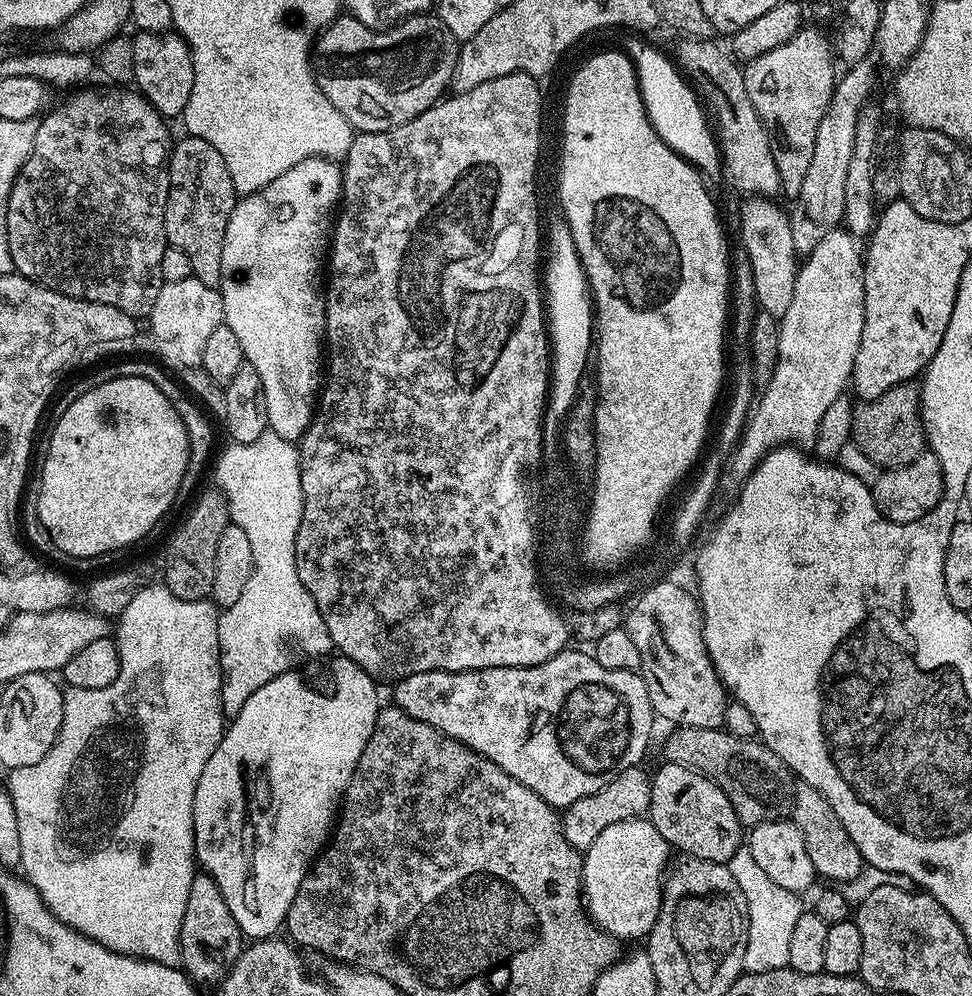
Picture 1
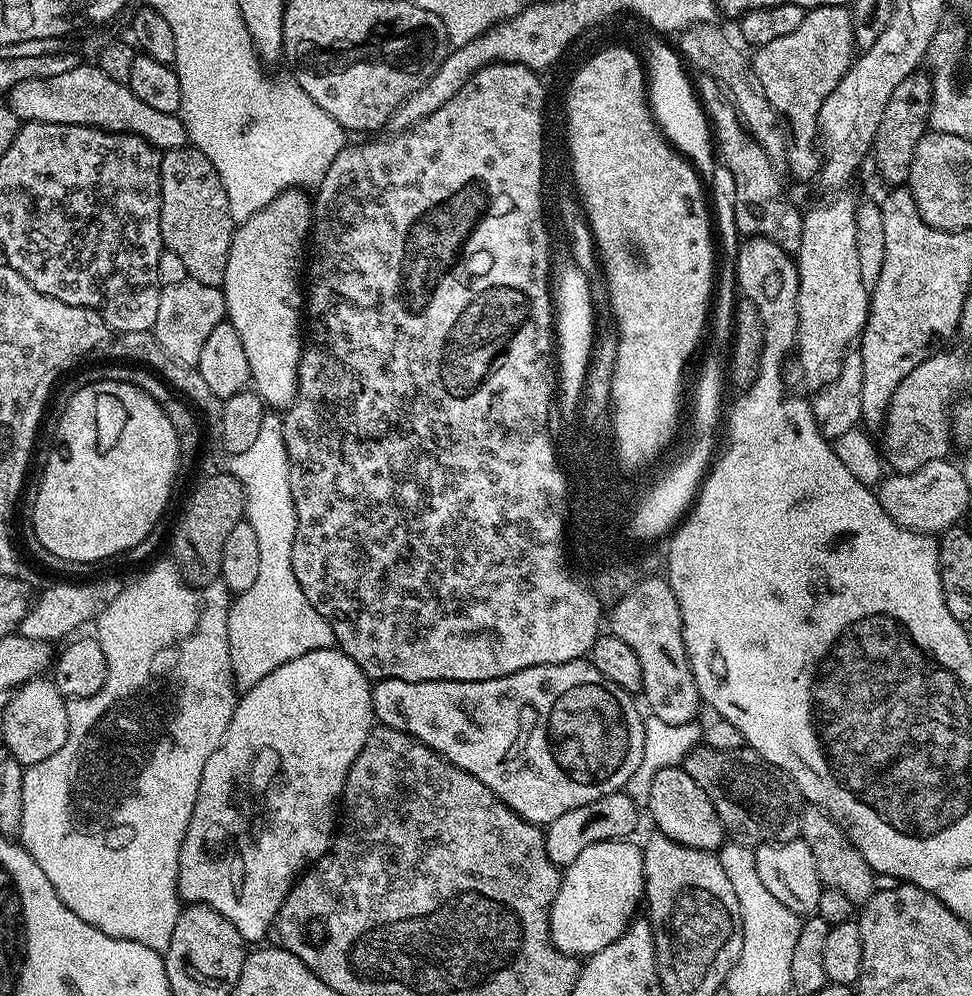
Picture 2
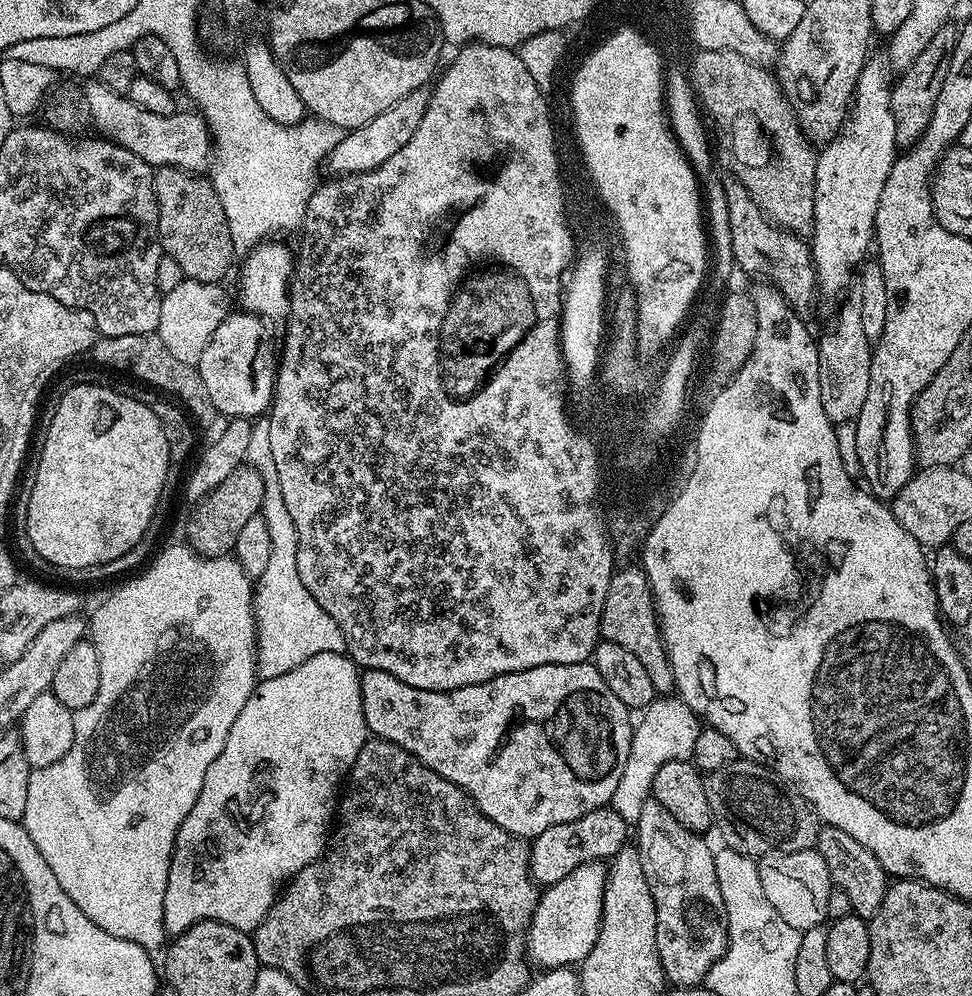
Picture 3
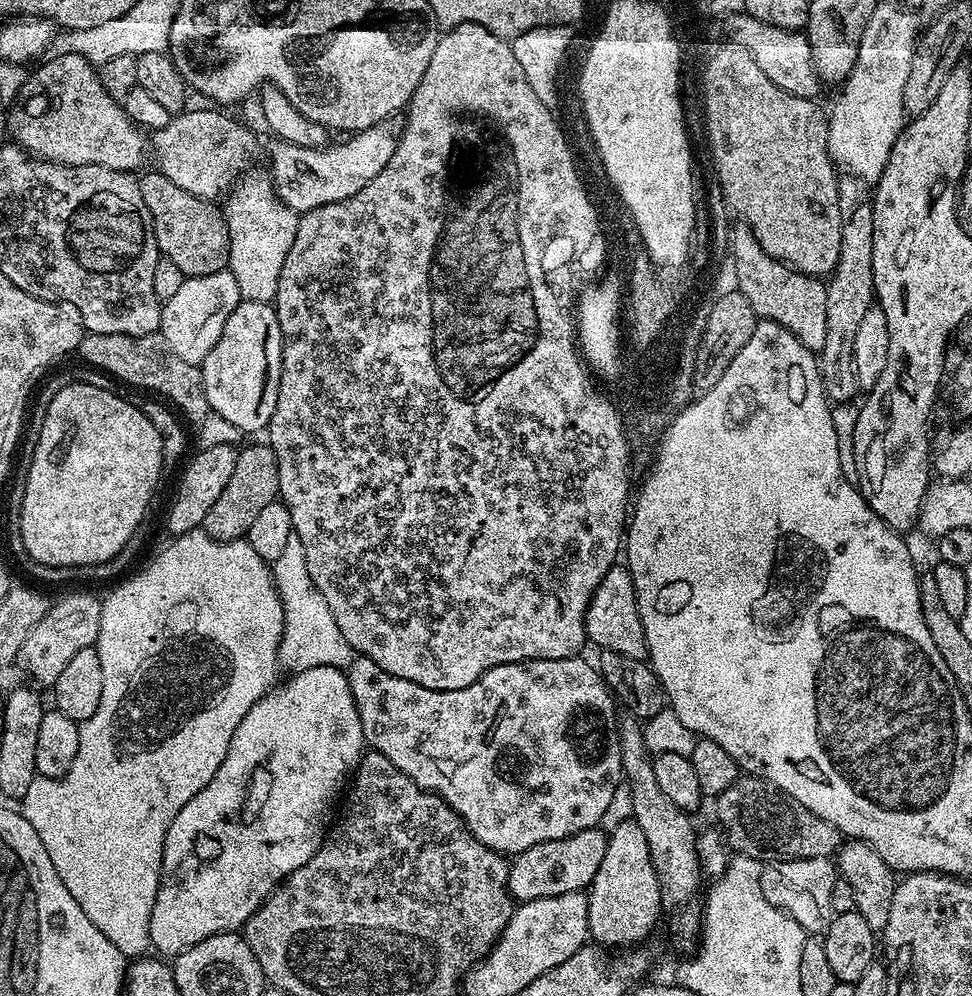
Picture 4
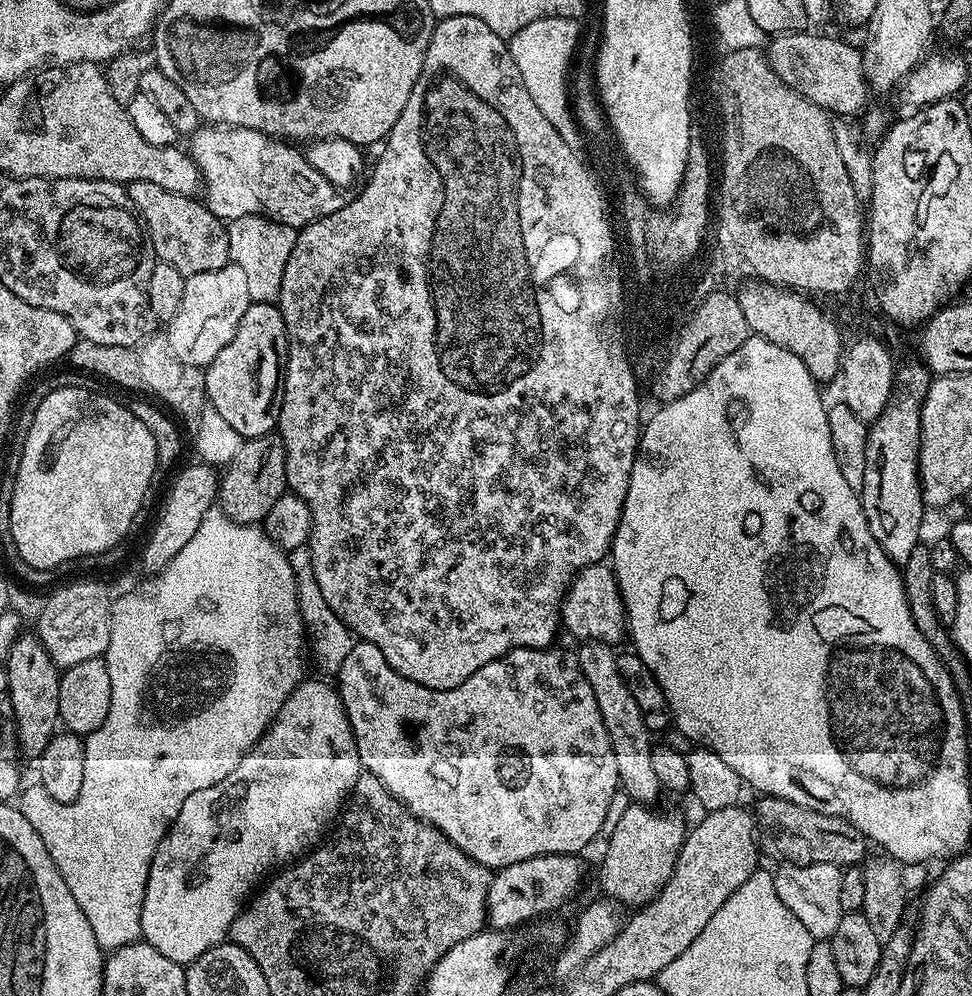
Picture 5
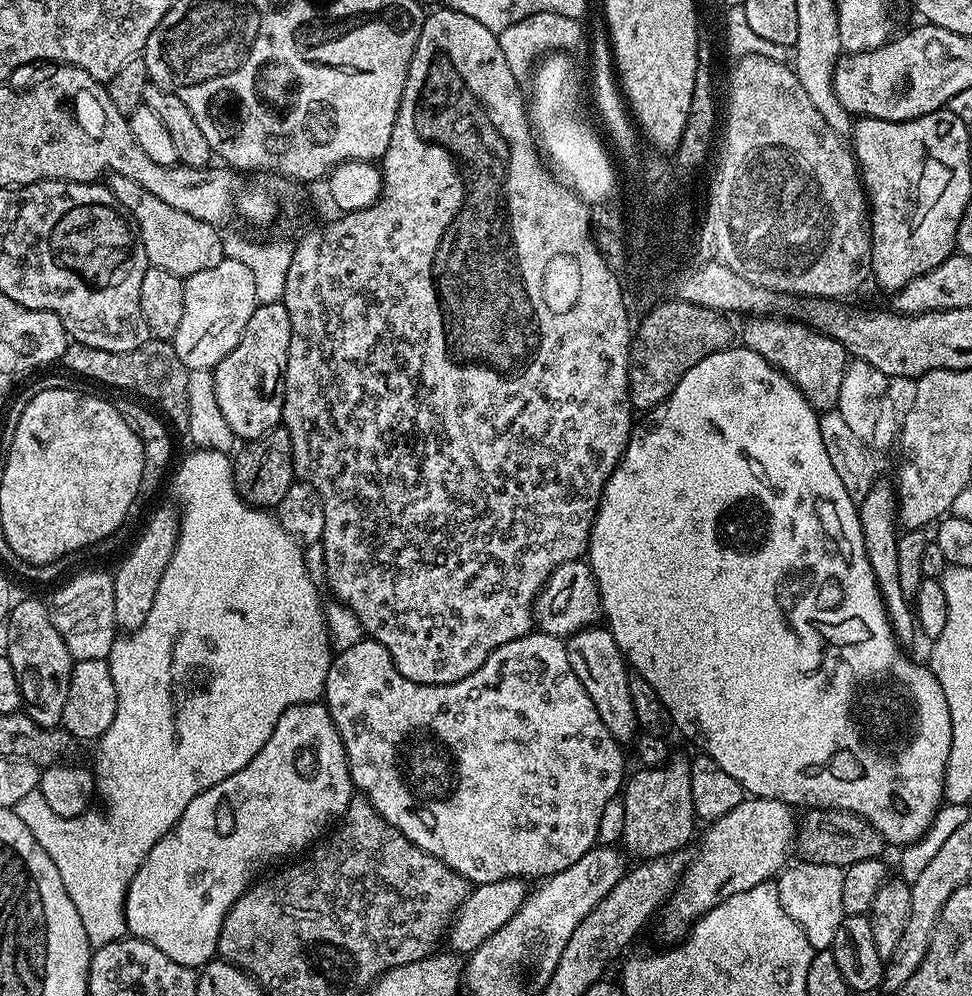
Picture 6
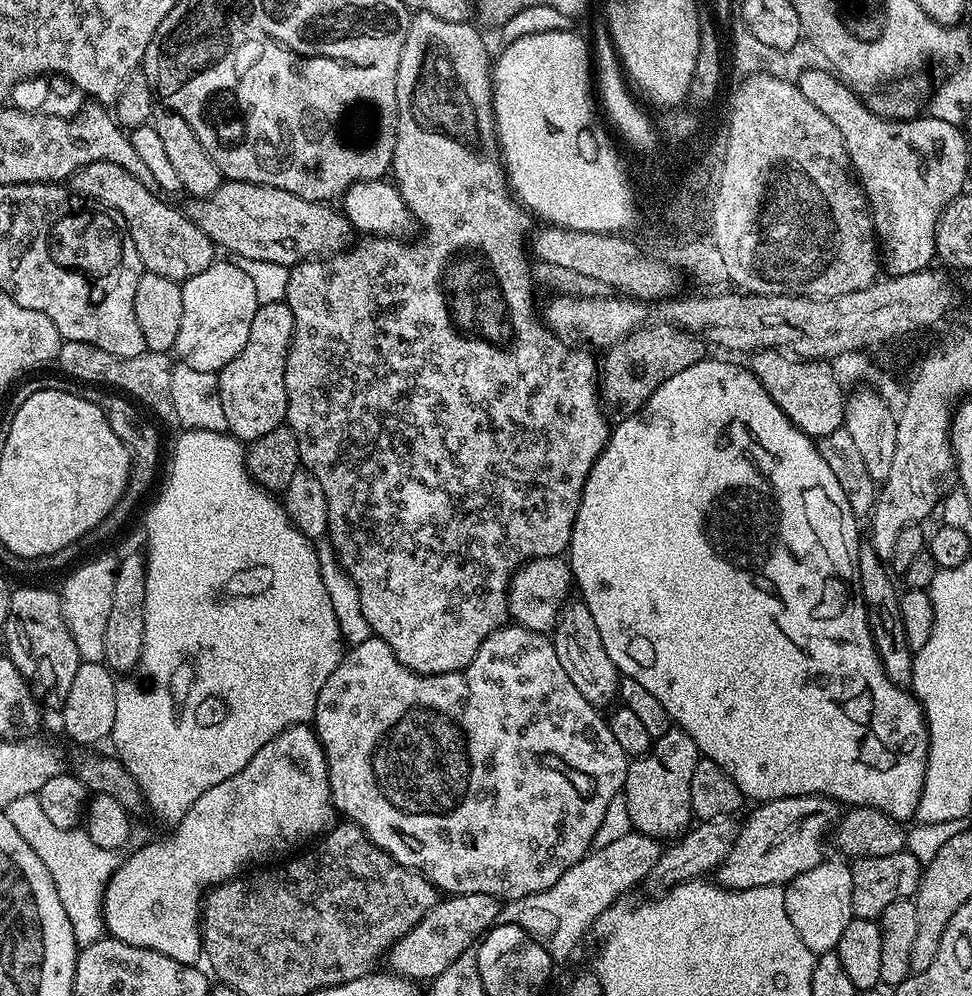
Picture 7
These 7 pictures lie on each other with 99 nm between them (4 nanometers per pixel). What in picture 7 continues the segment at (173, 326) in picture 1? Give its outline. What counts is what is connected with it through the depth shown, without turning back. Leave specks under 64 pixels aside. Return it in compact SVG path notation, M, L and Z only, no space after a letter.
M214 262L202 274L194 274L182 284L182 326L174 352L179 363L203 372L219 373L246 346L250 322L254 322L258 307L254 283L246 271L234 262L220 263Z

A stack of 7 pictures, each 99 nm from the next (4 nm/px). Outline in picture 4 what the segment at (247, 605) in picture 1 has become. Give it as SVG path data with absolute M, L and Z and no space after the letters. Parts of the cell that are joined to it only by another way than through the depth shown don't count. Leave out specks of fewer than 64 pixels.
M293 534L287 540L282 554L271 565L272 581L282 602L284 611L284 629L278 646L278 664L285 673L295 674L302 670L314 670L316 666L334 666L347 670L354 659L350 642L338 630L338 622L334 622L334 614L330 614L330 606L326 606L326 598L318 594L318 586L310 582L310 570L306 570L306 550L302 550L302 542Z

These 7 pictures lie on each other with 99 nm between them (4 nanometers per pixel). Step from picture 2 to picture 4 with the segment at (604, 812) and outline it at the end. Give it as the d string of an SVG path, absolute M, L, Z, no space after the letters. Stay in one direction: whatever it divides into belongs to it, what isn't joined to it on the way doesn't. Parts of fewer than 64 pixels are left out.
M597 826L566 838L558 838L554 842L538 842L538 846L530 846L530 850L520 852L509 863L508 893L513 901L523 902L584 892L591 885L594 874L598 874L598 866L602 866L607 841L608 833Z

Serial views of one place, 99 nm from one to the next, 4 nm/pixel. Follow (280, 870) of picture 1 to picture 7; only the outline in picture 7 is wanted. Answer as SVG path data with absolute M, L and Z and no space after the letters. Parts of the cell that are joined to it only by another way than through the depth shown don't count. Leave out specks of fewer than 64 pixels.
M295 724L294 727L287 728L282 734L275 736L270 742L266 742L266 746L262 746L262 750L258 750L258 754L254 754L254 758L250 758L248 765L238 774L234 774L234 778L226 778L226 782L218 782L218 786L210 786L210 790L206 790L206 794L202 794L202 798L198 798L198 802L190 806L188 813L171 829L172 834L165 840L156 840L153 844L142 845L129 860L125 859L121 863L104 892L104 926L107 935L130 946L166 954L166 958L174 958L174 962L195 965L196 959L201 959L202 956L202 901L209 889L218 884L225 884L227 880L237 879L245 870L263 865L260 864L263 860L268 860L279 852L288 852L291 848L298 847L303 840L308 840L311 836L323 837L333 823L332 816L334 817L332 791L328 781L328 760L324 757L324 748L320 745L320 739L316 737L315 731L308 724Z

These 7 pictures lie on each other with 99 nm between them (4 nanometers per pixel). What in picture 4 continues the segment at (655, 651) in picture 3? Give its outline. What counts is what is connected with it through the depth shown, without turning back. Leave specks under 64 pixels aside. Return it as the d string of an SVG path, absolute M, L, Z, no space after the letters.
M623 563L613 564L610 570L606 570L606 578L602 578L602 582L598 582L598 590L594 590L594 594L590 598L590 606L584 615L584 635L591 643L593 640L597 644L597 649L605 652L621 652L626 654L626 658L638 658L647 661L646 630L642 630L642 618L638 614L632 576Z

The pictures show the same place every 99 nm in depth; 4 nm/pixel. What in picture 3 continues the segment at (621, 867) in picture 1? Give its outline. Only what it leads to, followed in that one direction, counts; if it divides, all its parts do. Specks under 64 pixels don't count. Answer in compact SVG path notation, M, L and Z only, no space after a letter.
M593 862L578 866L578 870L566 874L562 882L554 882L541 891L532 925L526 933L526 956L533 965L541 964L539 967L544 970L567 968L587 958L590 950L594 950L594 942L598 942L607 881L607 867Z

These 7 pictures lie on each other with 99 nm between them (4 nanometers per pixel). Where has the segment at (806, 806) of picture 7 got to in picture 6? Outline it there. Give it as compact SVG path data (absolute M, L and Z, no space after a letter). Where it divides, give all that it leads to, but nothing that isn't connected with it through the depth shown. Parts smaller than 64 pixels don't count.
M745 798L741 804L734 806L730 814L722 814L722 818L711 821L700 840L700 849L689 859L688 869L680 876L676 889L668 897L659 913L660 928L672 939L679 941L691 929L693 923L704 916L714 906L726 902L734 894L742 894L746 890L754 890L754 886L769 883L785 867L784 859L794 848L794 816L793 805L784 804L780 800L762 800Z

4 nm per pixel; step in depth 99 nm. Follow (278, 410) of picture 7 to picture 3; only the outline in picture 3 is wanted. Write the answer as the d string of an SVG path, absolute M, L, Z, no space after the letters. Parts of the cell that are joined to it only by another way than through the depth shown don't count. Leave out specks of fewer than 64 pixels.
M229 311L222 326L214 330L214 338L206 342L206 350L202 350L200 377L210 393L210 402L214 402L221 416L260 418L271 409L278 362L274 352L272 356L272 344L264 324L261 317L251 312Z

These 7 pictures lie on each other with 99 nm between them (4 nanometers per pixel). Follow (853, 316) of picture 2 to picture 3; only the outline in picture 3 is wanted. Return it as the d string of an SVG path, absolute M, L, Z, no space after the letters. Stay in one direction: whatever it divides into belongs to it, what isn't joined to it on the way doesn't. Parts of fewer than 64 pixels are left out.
M869 55L852 93L842 131L819 149L816 158L810 247L816 266L816 287L819 295L828 300L843 297L849 291L848 283L854 280L852 264L864 264L868 247L871 249L874 244L878 198L882 198L882 186L886 186L898 155L891 114L893 83L894 72L887 59Z

